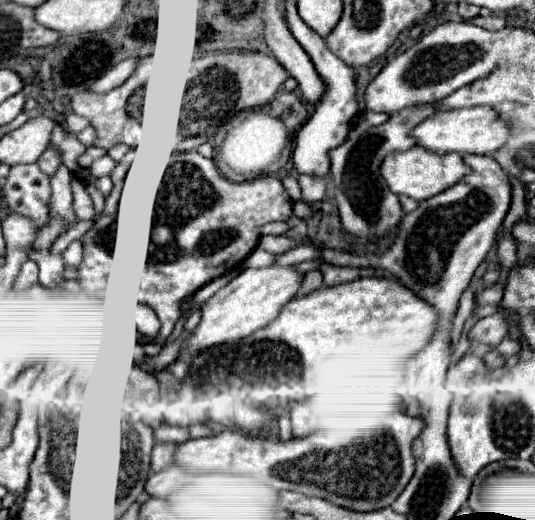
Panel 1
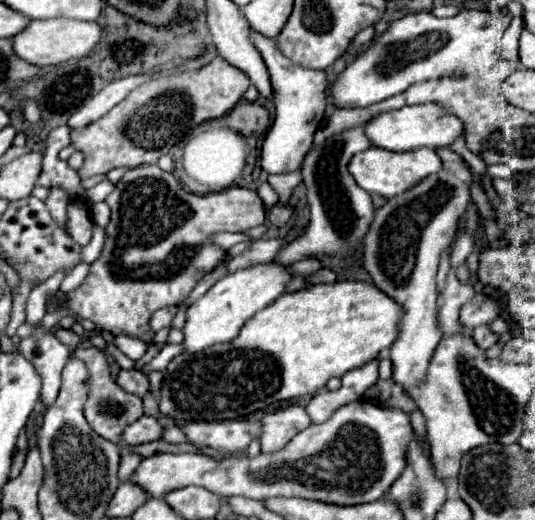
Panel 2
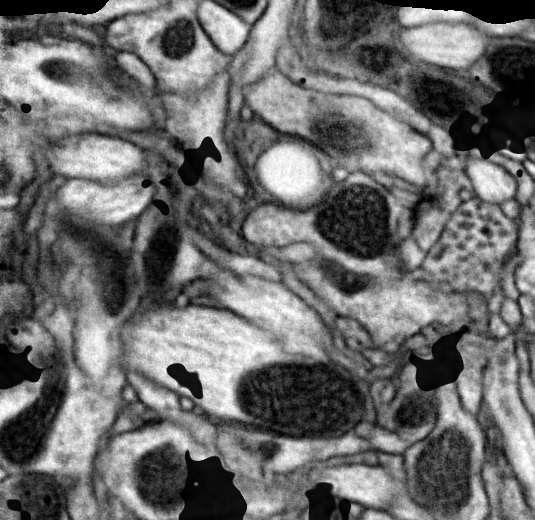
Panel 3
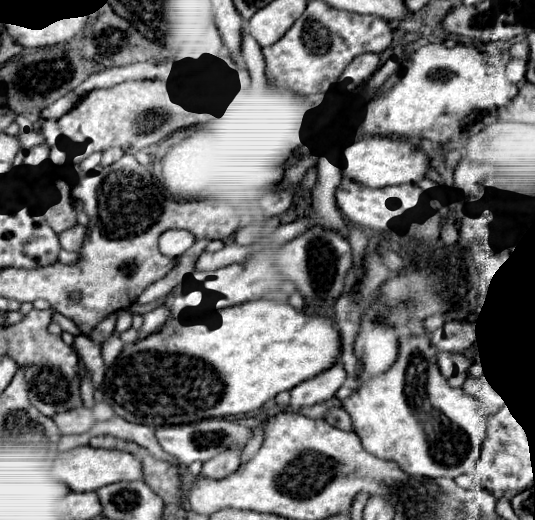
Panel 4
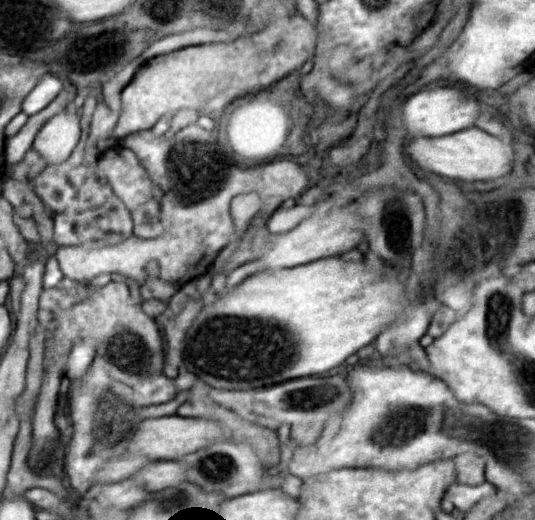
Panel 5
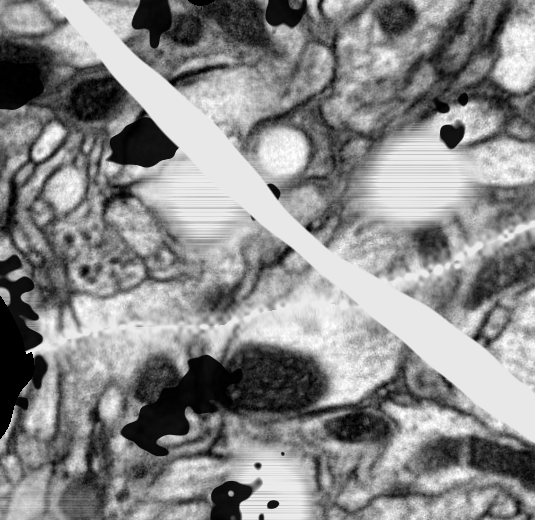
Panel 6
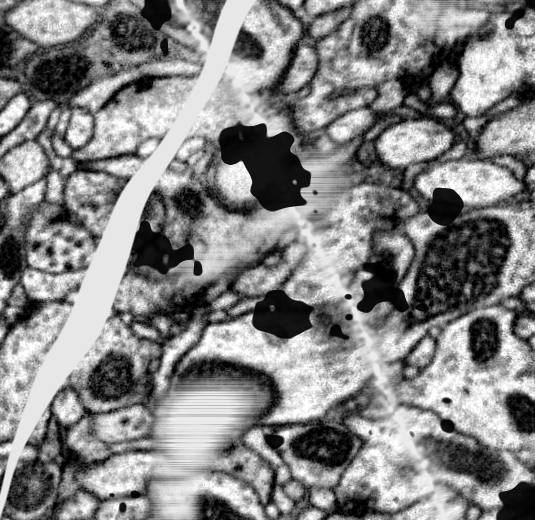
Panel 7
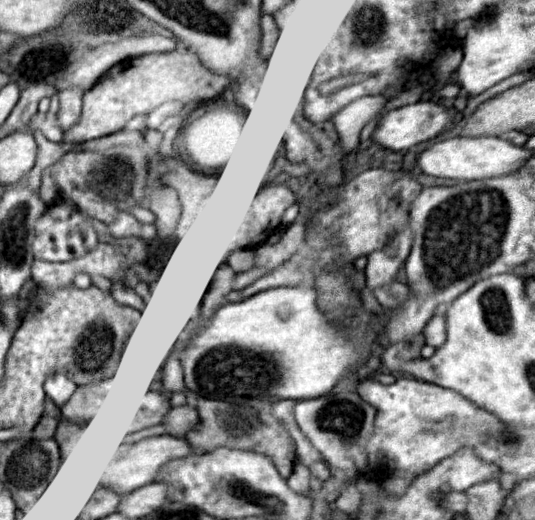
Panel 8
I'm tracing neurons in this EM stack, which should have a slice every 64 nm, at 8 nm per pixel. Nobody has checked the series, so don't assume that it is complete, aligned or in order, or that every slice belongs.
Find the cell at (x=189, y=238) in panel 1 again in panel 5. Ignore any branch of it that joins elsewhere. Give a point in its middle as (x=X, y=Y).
(x=198, y=184)

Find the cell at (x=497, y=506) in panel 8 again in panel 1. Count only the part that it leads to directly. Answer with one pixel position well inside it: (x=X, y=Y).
(x=492, y=417)

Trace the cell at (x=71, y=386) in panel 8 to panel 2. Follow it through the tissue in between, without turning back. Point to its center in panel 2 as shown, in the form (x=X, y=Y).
(x=42, y=348)

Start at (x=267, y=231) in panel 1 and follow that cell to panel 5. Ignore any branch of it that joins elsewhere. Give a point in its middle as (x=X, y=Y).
(x=244, y=208)

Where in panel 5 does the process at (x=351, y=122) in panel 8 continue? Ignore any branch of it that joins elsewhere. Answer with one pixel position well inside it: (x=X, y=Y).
(x=335, y=93)

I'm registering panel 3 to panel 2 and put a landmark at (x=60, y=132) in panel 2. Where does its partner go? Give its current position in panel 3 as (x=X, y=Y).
(x=441, y=136)

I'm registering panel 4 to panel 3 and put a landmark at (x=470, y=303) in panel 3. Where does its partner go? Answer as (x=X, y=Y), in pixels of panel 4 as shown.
(x=7, y=278)

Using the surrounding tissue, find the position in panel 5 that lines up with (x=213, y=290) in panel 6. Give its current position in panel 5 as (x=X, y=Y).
(x=195, y=252)

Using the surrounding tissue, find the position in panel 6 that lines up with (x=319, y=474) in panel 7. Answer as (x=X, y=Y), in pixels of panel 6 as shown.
(x=363, y=456)

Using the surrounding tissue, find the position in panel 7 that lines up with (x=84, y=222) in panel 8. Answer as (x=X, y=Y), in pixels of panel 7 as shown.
(x=87, y=240)

